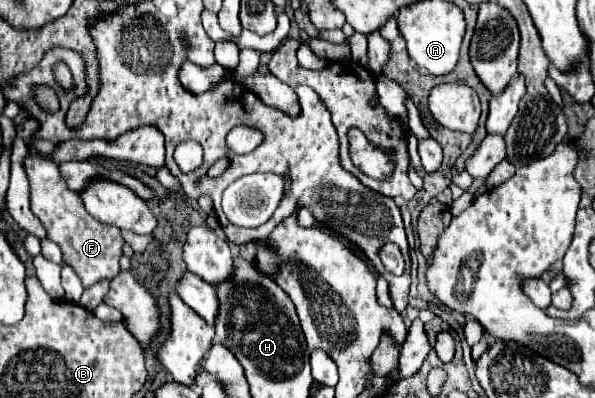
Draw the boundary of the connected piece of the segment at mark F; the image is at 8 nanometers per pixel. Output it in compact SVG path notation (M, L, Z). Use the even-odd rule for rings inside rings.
M29 153L25 161L27 179L31 185L31 211L45 225L49 239L61 247L63 257L79 275L81 285L87 289L103 279L113 279L119 273L119 259L123 257L125 241L121 237L121 231L113 225L99 223L87 213L81 195L67 187L55 161L41 157L39 153Z

